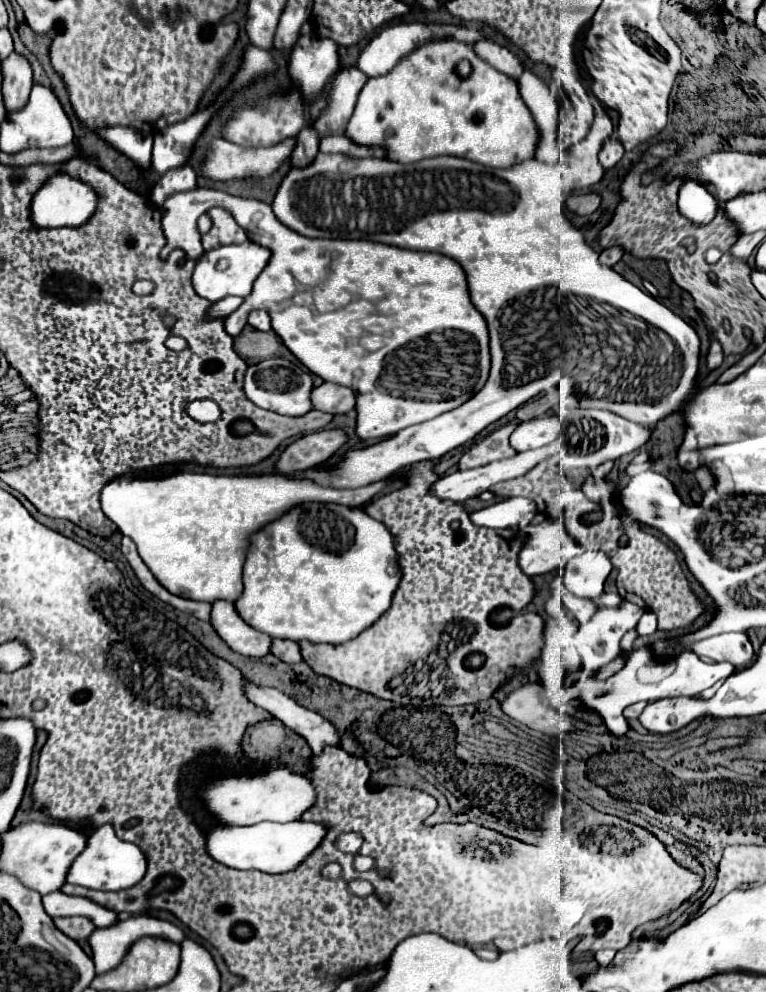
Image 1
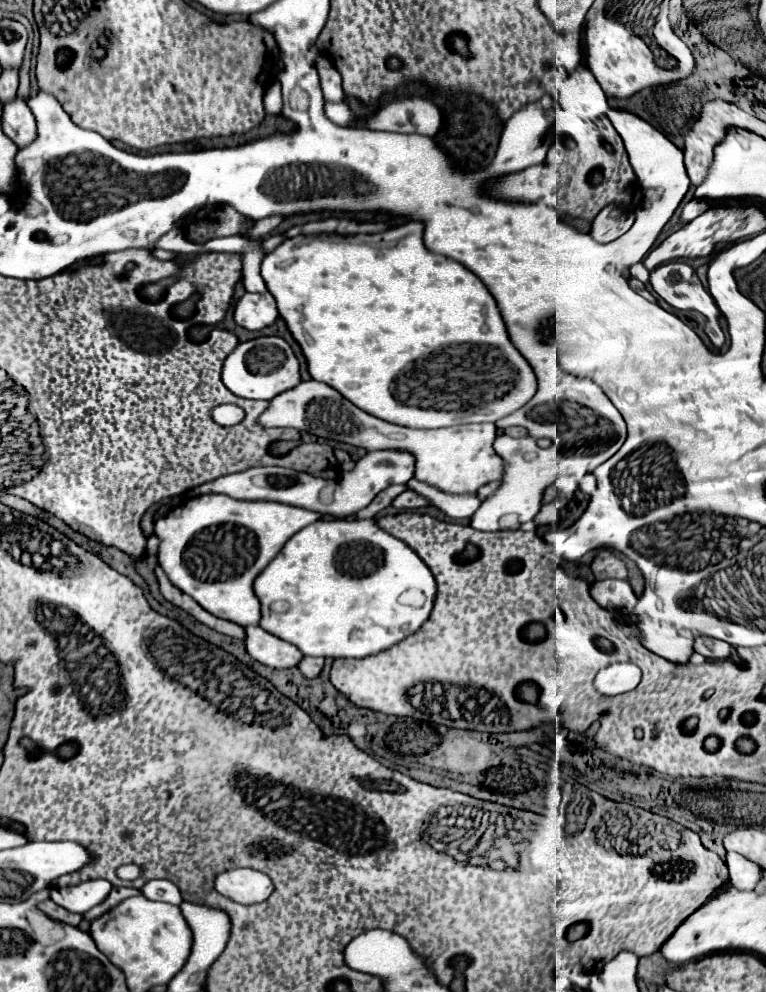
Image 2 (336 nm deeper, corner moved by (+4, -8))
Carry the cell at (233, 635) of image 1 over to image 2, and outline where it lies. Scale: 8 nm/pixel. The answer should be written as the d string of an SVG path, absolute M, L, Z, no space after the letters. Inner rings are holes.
M246 626L244 630L244 646L252 660L270 668L292 668L300 662L302 652L296 646L264 632L260 626Z

